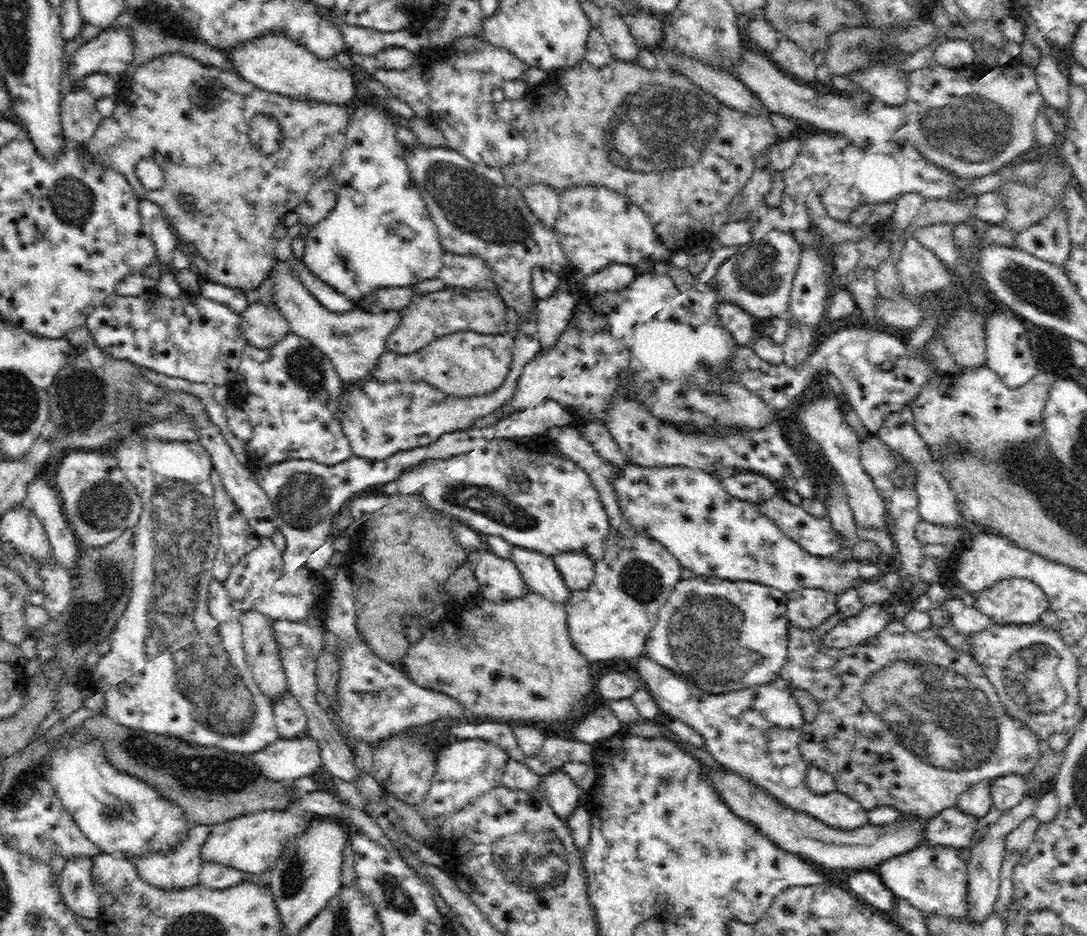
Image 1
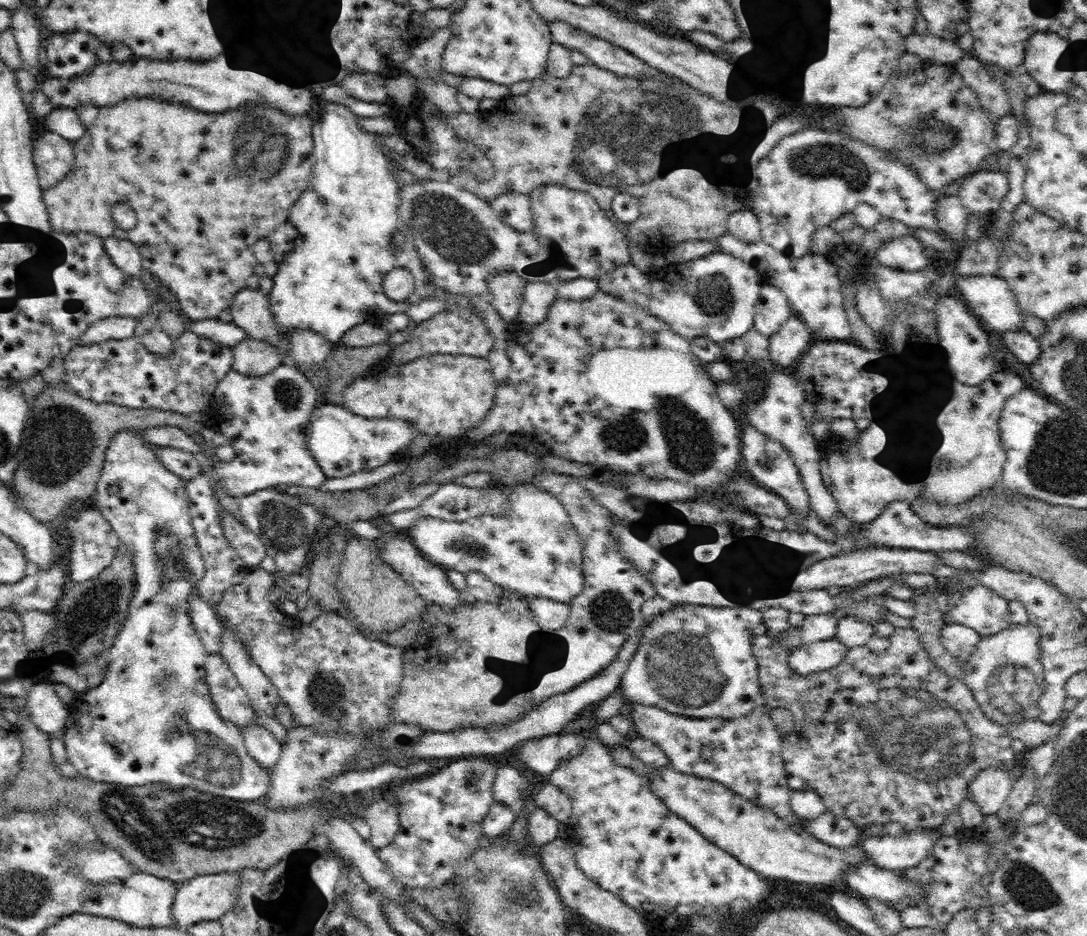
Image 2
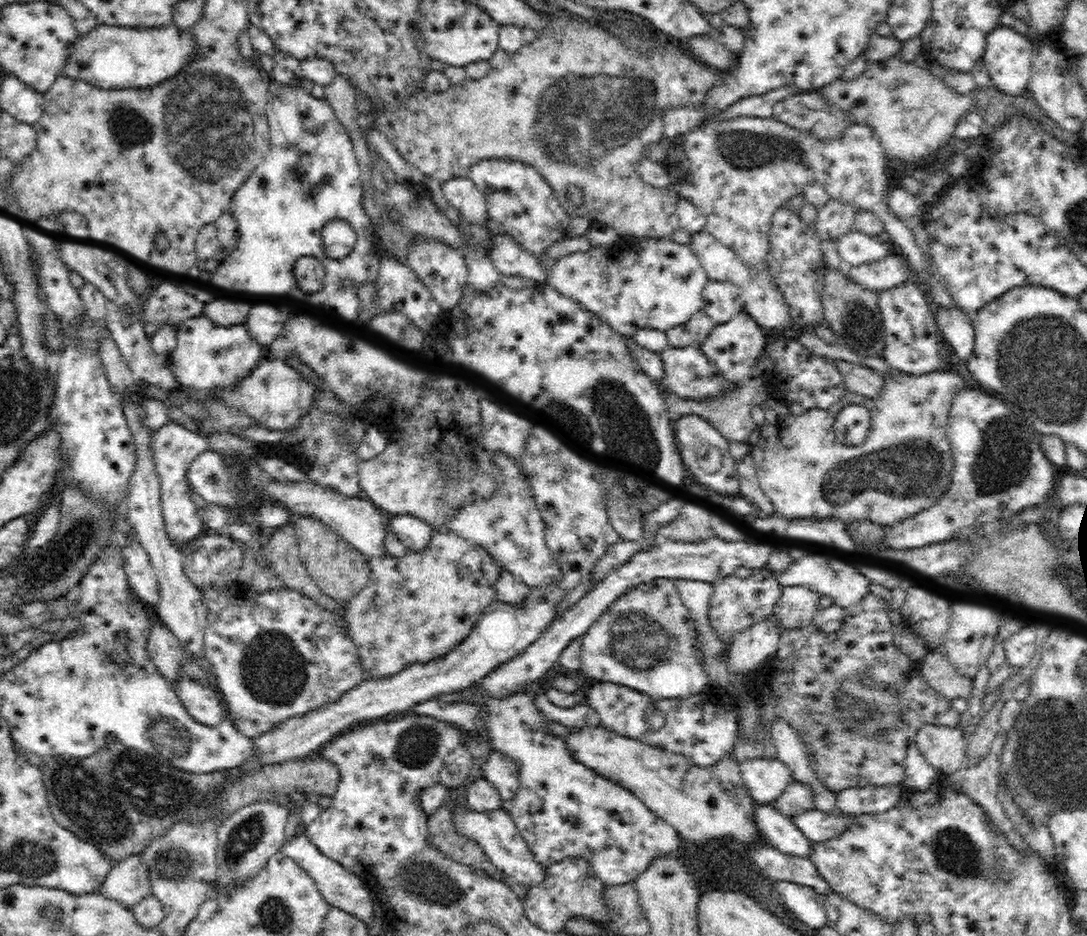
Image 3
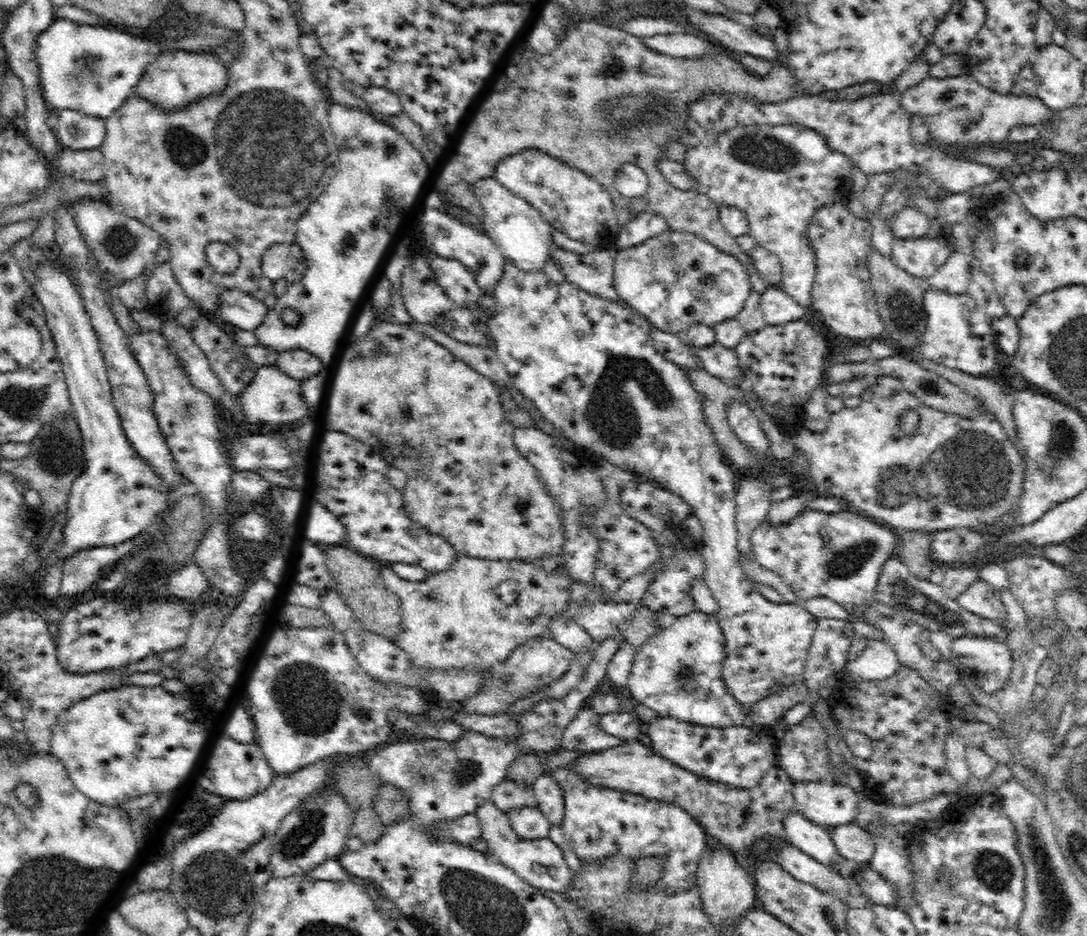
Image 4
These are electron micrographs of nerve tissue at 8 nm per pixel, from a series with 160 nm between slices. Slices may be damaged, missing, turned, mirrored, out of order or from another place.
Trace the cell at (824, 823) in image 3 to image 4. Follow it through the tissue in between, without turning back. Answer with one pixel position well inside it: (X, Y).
(853, 842)

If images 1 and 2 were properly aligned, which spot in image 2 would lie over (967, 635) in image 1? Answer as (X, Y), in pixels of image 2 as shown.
(939, 648)

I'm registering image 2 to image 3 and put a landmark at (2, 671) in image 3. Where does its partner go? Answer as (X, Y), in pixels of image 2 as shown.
(57, 705)

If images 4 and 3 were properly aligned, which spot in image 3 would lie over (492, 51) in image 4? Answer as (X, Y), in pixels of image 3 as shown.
(424, 24)

